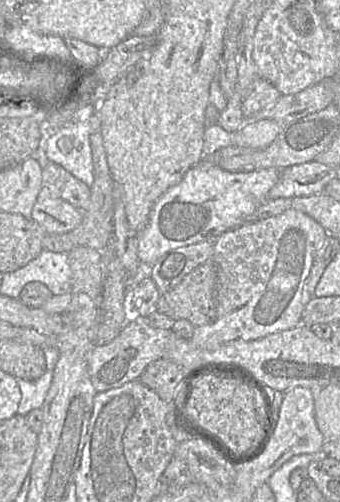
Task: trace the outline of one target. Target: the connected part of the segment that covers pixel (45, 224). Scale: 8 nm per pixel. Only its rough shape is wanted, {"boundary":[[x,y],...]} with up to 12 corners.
{"boundary":[[43,185],[32,219],[47,234],[81,224],[83,212]]}

